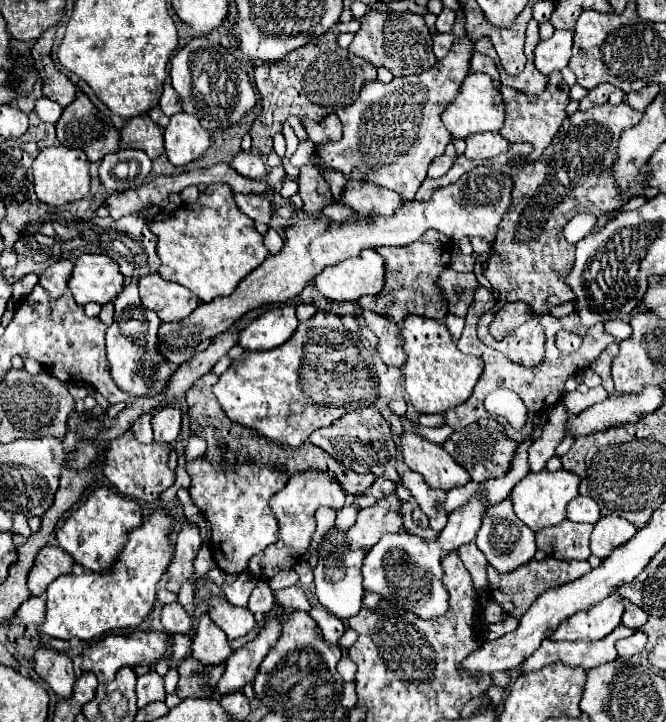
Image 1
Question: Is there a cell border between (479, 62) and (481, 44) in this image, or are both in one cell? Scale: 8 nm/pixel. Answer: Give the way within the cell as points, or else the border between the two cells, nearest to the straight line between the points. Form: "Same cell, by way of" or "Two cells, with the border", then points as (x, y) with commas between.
Two cells, with the border (475, 52), (491, 57), (495, 61), (495, 64), (499, 69), (499, 75)

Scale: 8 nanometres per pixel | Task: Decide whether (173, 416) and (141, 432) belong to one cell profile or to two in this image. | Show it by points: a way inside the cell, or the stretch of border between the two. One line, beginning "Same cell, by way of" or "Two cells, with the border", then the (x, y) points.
Two cells, with the border (153, 440), (153, 429), (151, 422), (153, 414), (158, 409)

